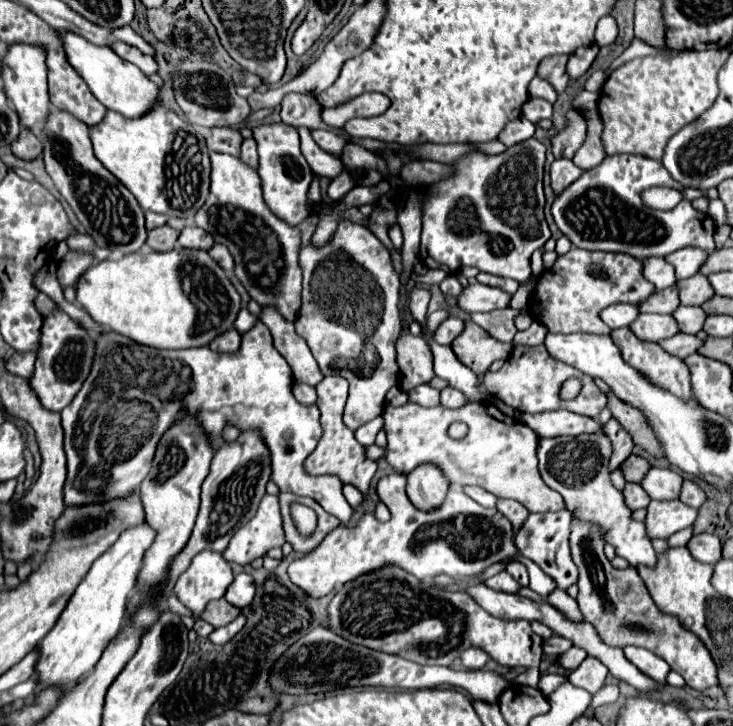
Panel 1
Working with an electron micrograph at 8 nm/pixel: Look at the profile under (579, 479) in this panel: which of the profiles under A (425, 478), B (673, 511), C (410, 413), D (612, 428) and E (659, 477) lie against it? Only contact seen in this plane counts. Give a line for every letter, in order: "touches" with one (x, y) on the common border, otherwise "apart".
A: apart
B: touches (646, 532)
C: touches (542, 478)
D: touches (611, 449)
E: apart

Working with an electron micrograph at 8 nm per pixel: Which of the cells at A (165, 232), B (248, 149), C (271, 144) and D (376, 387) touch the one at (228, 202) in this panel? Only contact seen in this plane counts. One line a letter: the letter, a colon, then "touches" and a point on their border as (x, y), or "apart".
A: apart
B: touches (247, 163)
C: touches (266, 202)
D: touches (301, 284)

